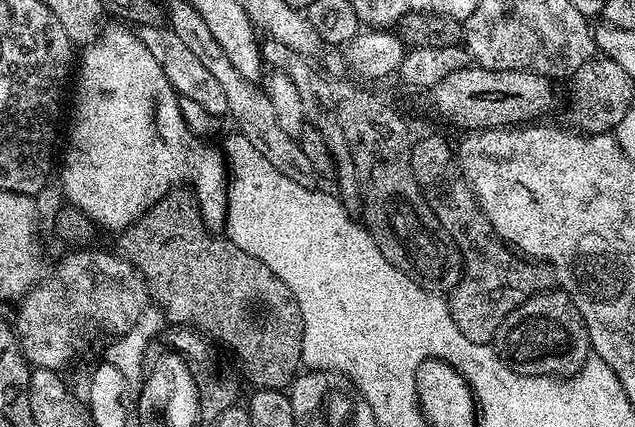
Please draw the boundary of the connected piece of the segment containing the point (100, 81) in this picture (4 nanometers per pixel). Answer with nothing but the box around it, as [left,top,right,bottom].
[58,25,228,233]

